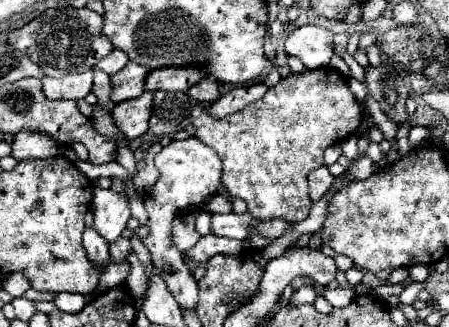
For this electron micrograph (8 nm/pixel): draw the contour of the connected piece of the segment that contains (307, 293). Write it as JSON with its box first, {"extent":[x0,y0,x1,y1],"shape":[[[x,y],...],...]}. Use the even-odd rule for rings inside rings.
{"extent":[292,284,316,306],"shape":[[[310,284],[302,286],[300,290],[296,290],[296,292],[292,294],[292,302],[294,302],[296,306],[300,306],[300,304],[312,304],[314,298],[316,298],[316,290],[314,290],[314,286],[310,286]]]}

